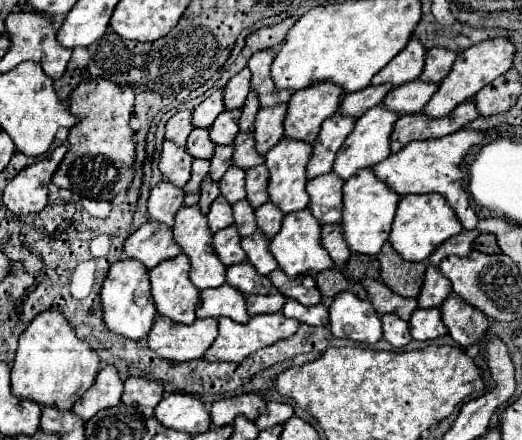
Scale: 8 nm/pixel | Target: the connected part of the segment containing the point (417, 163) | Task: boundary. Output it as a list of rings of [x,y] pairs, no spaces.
[[[461,129],[459,133],[431,139],[431,141],[413,141],[405,145],[401,151],[391,153],[379,165],[373,167],[375,175],[387,183],[395,193],[409,195],[409,193],[439,193],[447,197],[449,205],[455,209],[457,217],[461,219],[465,229],[475,229],[477,215],[469,205],[469,195],[463,191],[463,175],[461,175],[461,161],[473,145],[481,145],[483,131],[477,129]]]

